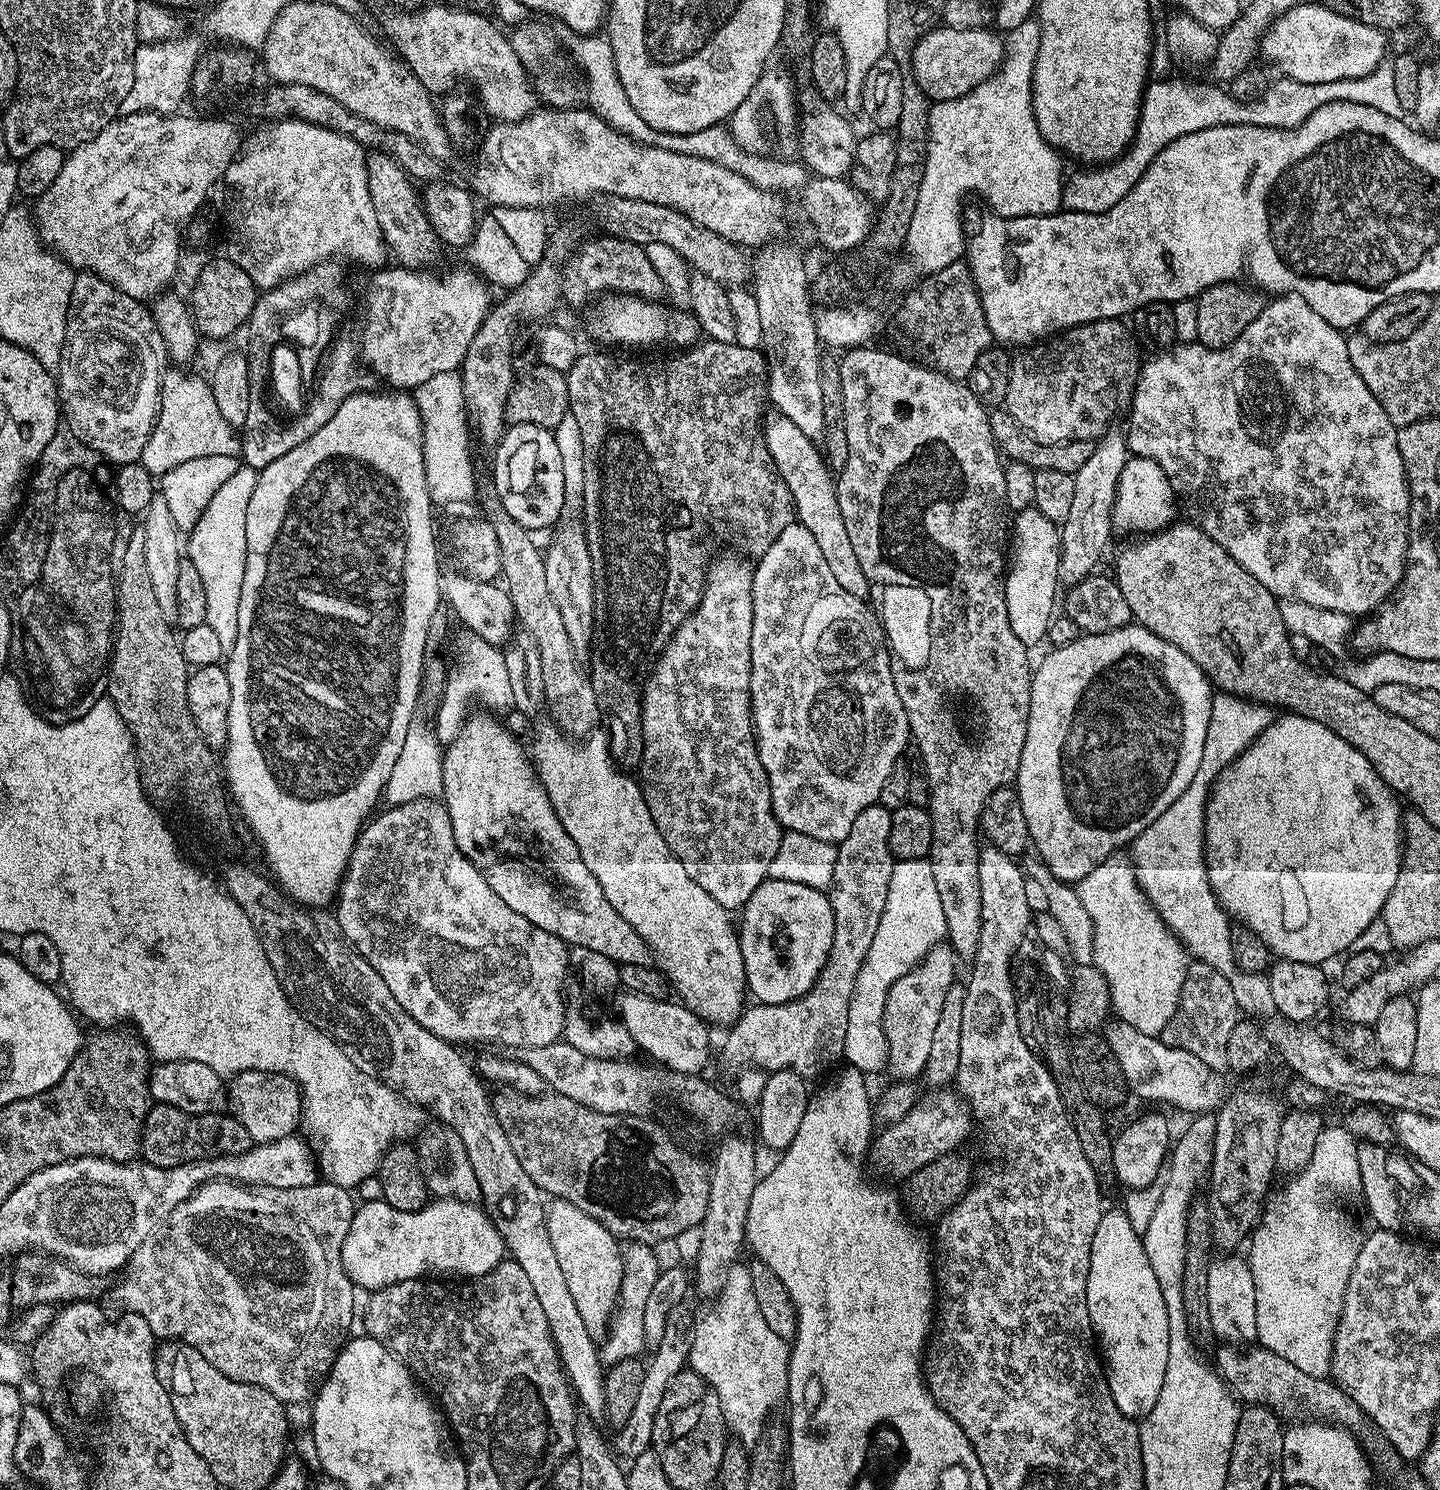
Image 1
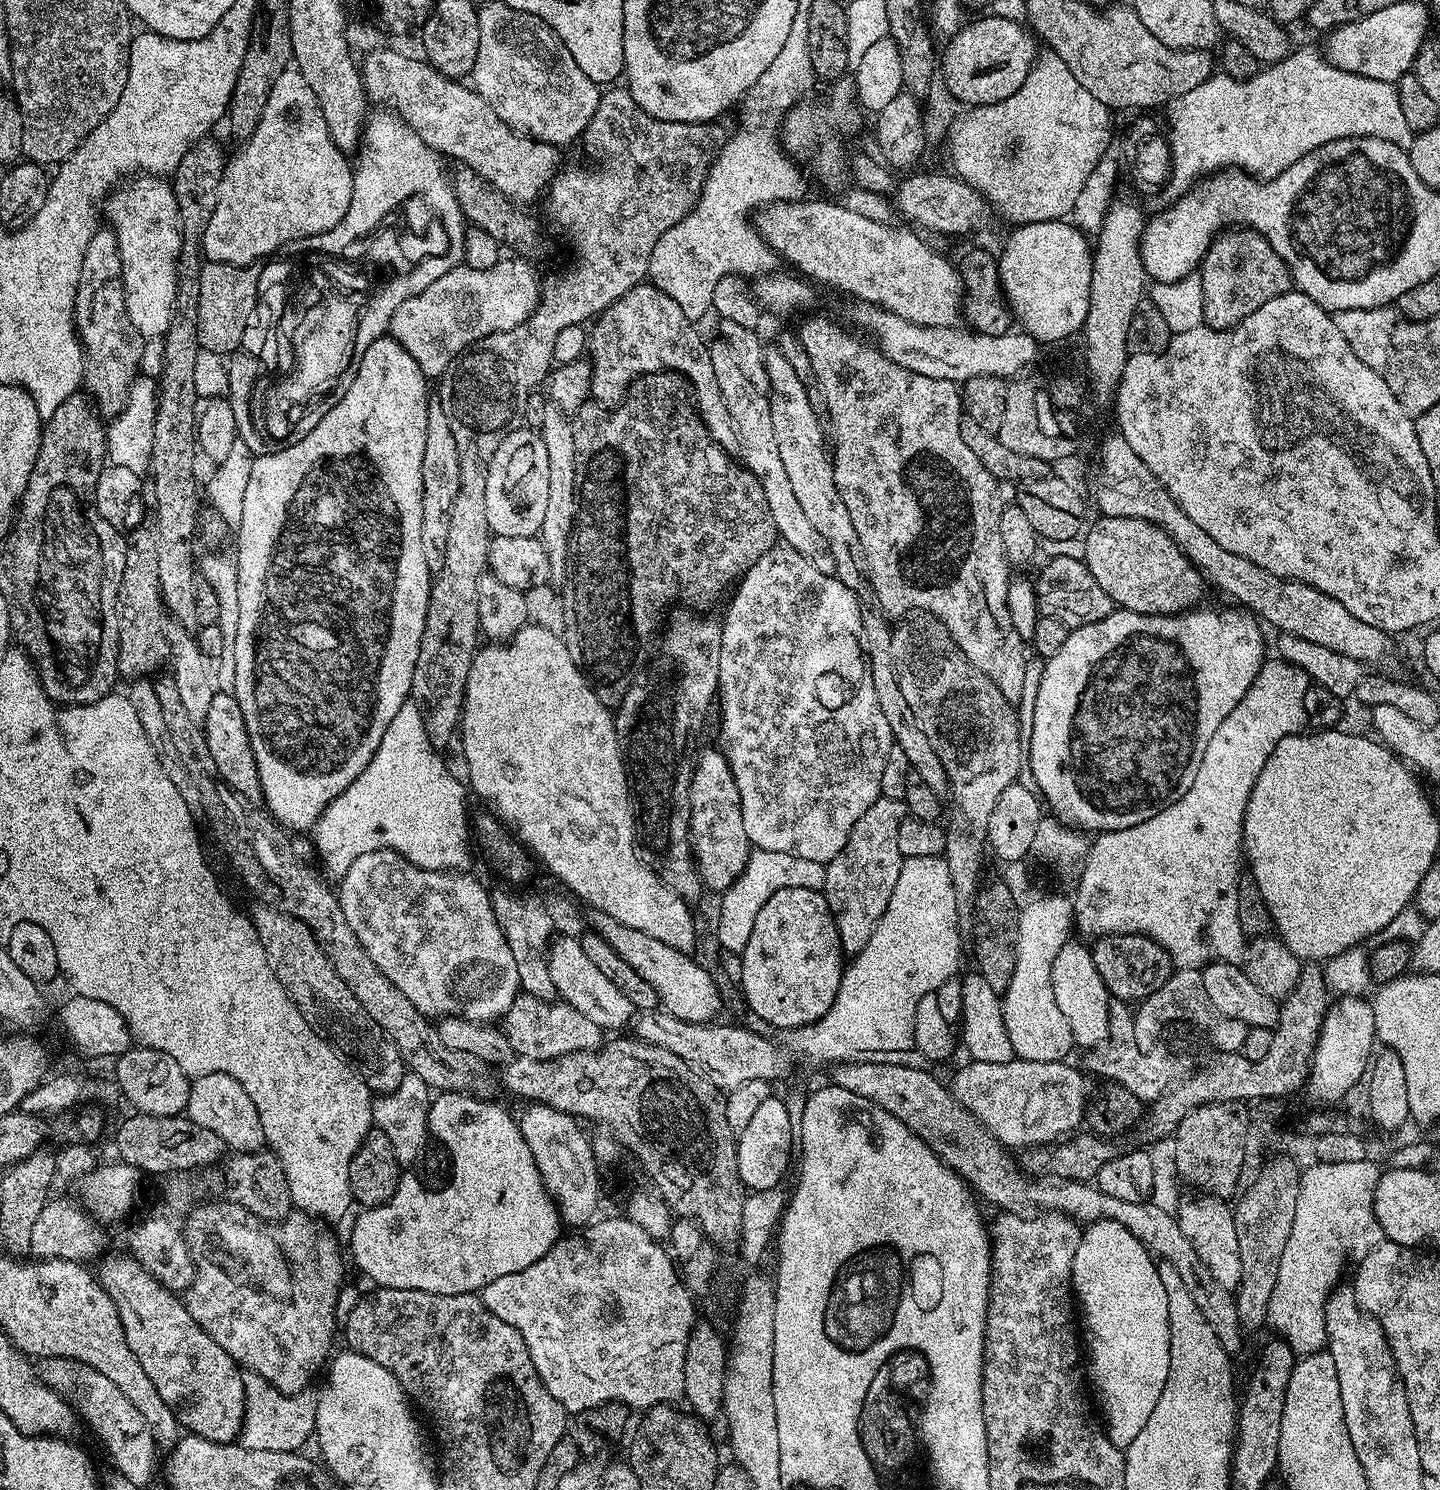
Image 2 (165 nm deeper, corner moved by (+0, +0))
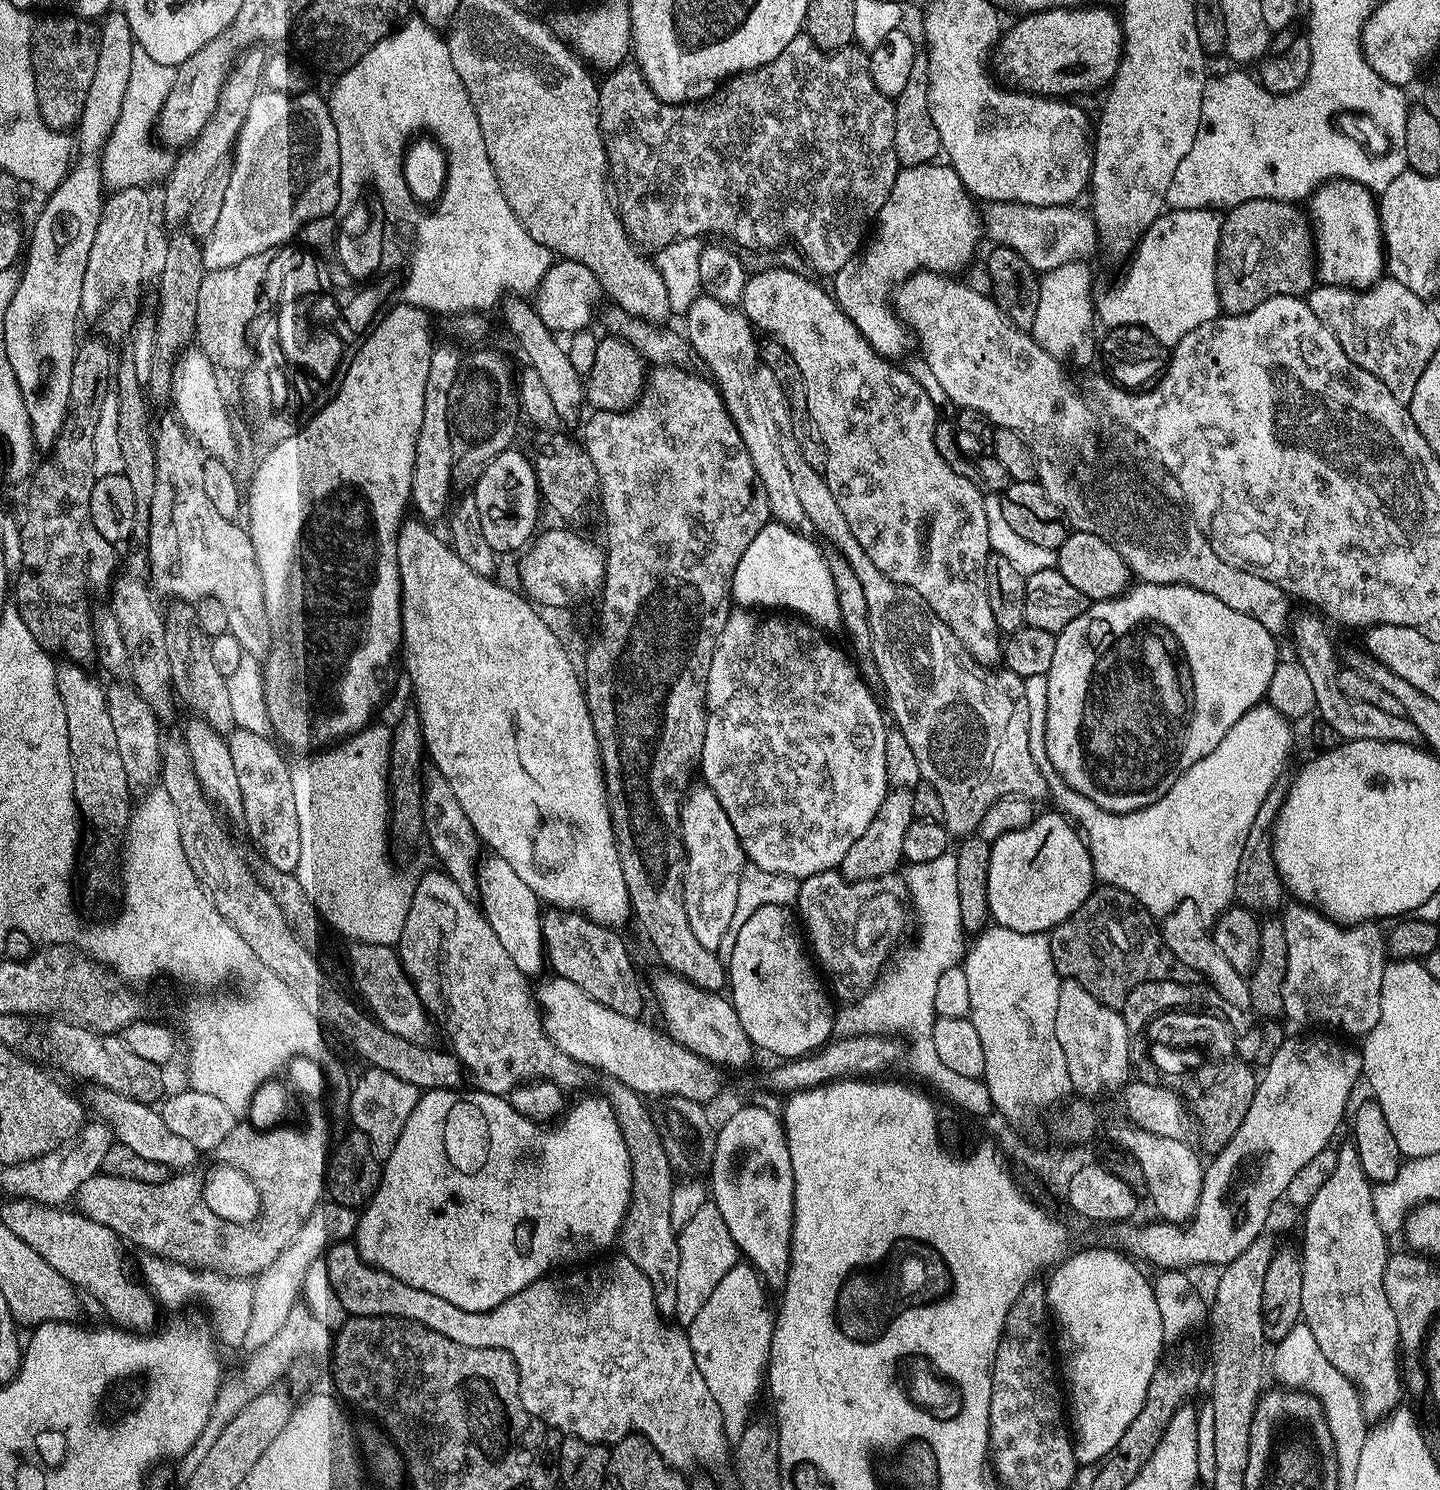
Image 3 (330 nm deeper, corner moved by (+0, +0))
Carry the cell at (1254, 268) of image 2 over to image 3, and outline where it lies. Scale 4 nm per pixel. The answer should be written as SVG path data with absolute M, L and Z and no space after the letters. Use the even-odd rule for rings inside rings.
M1247 200L1236 208L1227 209L1220 225L1220 245L1216 259L1218 298L1221 309L1227 315L1241 316L1275 296L1304 298L1312 291L1318 280L1314 237L1309 217L1296 208L1299 207L1287 200Z

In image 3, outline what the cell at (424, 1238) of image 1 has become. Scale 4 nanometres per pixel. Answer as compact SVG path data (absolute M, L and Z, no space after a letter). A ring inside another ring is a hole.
M433 1088L417 1099L414 1110L410 1110L410 1118L406 1118L406 1126L402 1126L402 1134L398 1134L390 1154L383 1161L376 1193L359 1213L354 1243L366 1263L398 1278L398 1282L426 1290L426 1294L438 1294L438 1298L446 1298L446 1302L458 1306L458 1310L489 1312L494 1310L494 1306L506 1302L506 1298L526 1290L526 1286L549 1275L555 1269L552 1268L555 1264L580 1260L591 1252L600 1252L617 1243L620 1227L624 1225L624 1215L628 1213L628 1204L632 1200L632 1155L624 1141L611 1099L584 1096L559 1117L560 1125L557 1128L548 1128L514 1110L504 1096L479 1090L464 1091Z

